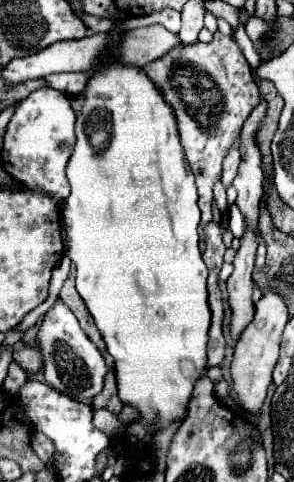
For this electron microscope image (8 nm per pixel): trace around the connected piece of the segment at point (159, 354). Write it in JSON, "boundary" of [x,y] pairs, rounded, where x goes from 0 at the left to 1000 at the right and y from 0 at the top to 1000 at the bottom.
{"boundary":[[[374,91],[367,108],[327,120],[320,149],[306,154],[293,183],[286,183],[286,220],[259,237],[259,303],[224,344],[224,369],[238,382],[238,407],[224,411],[204,444],[204,465],[218,481],[218,519],[224,531],[252,544],[265,568],[259,568],[259,598],[279,622],[293,627],[333,685],[347,689],[347,701],[367,718],[374,739],[388,743],[388,768],[395,768],[395,793],[401,793],[401,822],[422,838],[463,842],[483,855],[483,871],[449,880],[429,892],[429,905],[442,913],[510,917],[490,880],[531,876],[537,888],[565,888],[599,867],[633,859],[653,805],[667,788],[687,780],[701,763],[701,710],[707,710],[707,680],[714,680],[714,635],[707,635],[707,602],[701,602],[701,573],[707,556],[687,539],[680,515],[673,515],[673,465],[680,465],[680,432],[673,432],[673,402],[653,353],[633,336],[626,307],[612,299],[612,278],[599,261],[592,228],[571,224],[544,183],[490,154],[490,145],[463,133],[435,133],[415,124],[415,116],[395,108],[395,91]]]}

